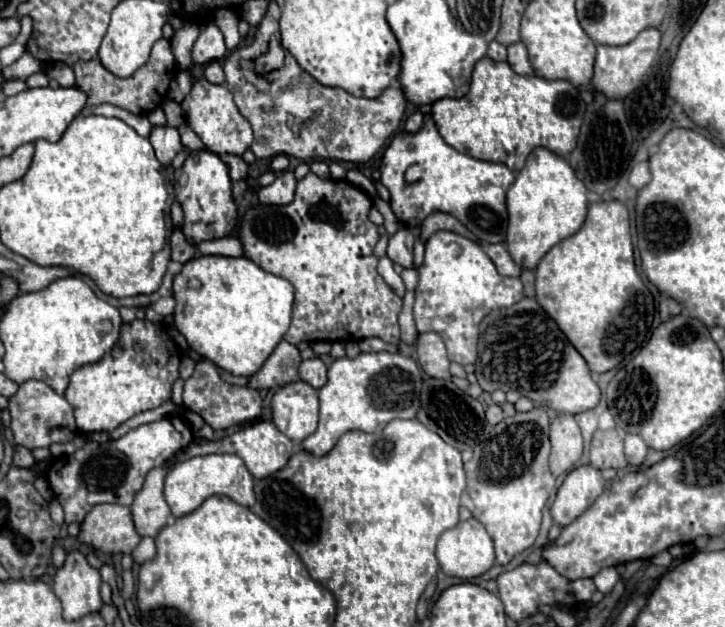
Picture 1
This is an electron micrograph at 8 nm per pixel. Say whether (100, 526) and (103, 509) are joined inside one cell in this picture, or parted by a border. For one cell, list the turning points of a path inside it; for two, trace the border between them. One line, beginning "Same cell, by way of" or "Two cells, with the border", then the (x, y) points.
Same cell, by way of (98, 517)

